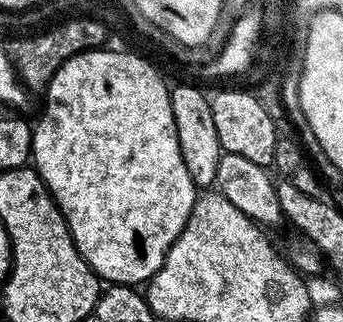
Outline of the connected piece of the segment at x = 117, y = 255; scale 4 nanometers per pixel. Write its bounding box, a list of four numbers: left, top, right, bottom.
[32,50,196,285]

